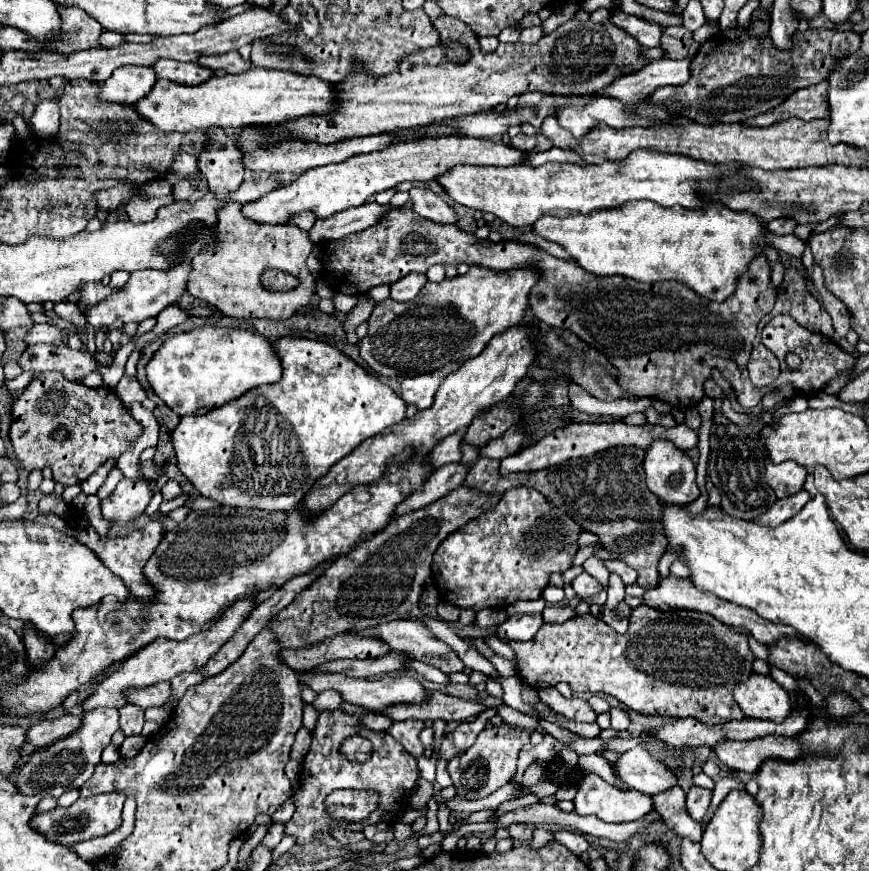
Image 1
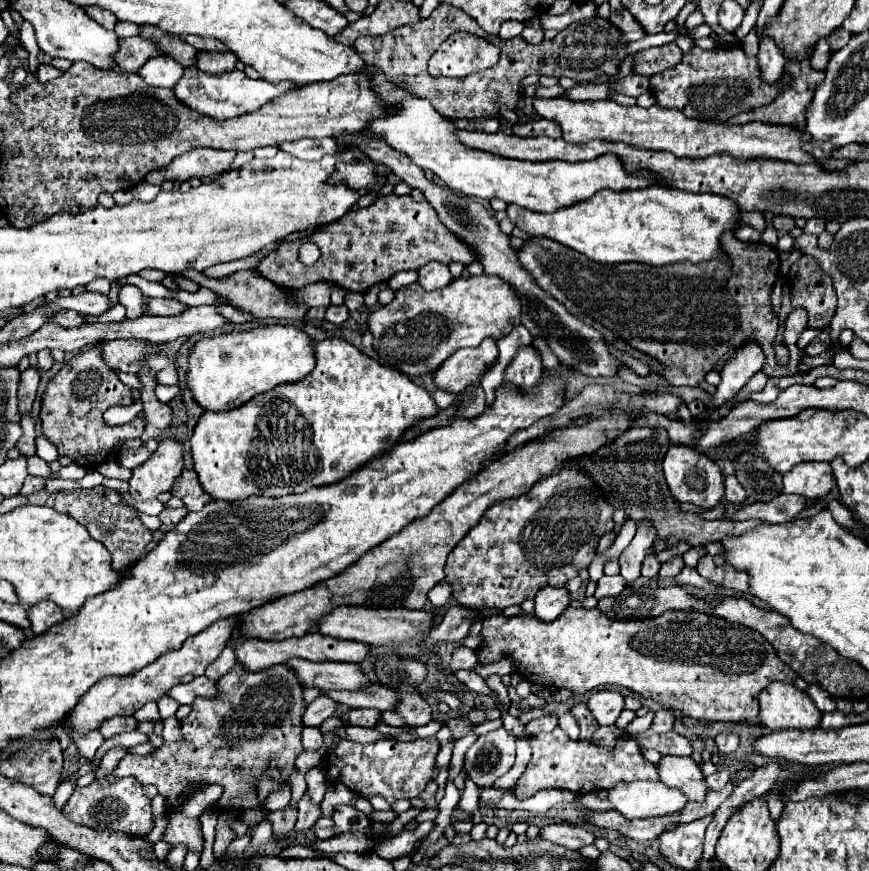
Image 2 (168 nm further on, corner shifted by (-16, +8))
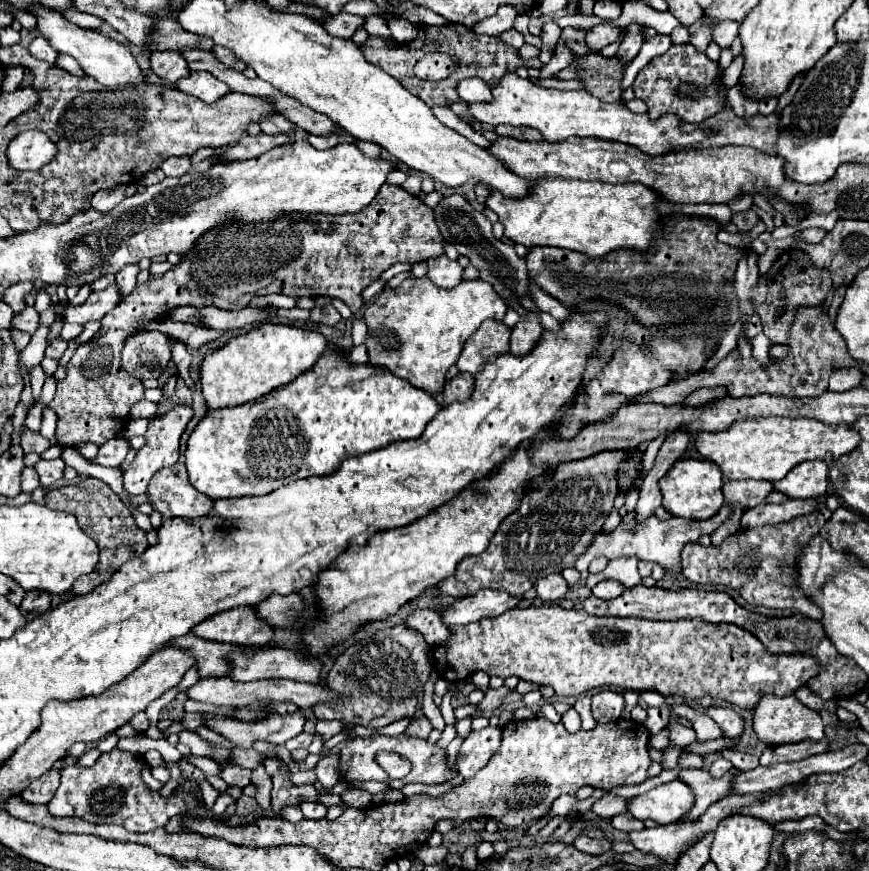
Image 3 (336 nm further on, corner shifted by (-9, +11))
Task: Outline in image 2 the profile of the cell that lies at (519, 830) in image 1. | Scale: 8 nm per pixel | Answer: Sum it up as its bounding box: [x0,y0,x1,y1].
[540,823,594,849]

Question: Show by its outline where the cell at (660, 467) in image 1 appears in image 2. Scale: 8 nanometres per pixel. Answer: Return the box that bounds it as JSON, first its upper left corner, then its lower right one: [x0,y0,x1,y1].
[664,445,724,509]

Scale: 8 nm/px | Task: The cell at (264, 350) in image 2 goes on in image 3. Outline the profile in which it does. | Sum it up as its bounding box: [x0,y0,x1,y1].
[201,324,327,410]

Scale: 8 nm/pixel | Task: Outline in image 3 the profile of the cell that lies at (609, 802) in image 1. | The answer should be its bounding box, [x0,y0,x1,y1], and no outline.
[629,780,693,824]

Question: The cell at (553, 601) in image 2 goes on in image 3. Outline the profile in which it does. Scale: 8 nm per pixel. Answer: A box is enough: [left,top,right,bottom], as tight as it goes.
[535,574,567,600]

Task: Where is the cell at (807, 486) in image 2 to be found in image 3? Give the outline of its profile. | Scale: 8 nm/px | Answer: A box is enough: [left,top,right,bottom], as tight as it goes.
[775,460,827,498]

